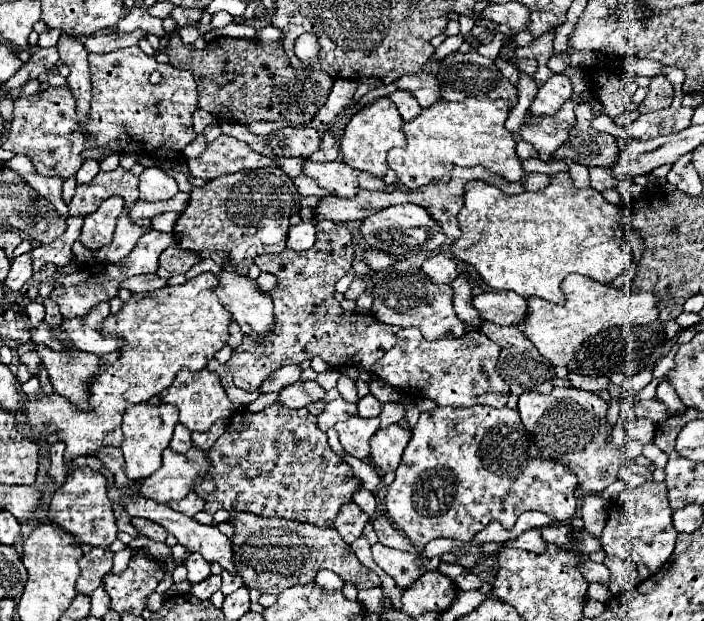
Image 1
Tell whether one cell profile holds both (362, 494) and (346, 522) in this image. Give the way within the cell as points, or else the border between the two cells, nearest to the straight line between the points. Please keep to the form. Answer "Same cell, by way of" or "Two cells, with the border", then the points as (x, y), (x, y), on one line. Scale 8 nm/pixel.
Two cells, with the border (352, 501), (356, 502), (356, 504), (358, 504), (360, 508), (363, 508), (366, 511), (366, 514), (368, 514), (368, 516), (371, 519)

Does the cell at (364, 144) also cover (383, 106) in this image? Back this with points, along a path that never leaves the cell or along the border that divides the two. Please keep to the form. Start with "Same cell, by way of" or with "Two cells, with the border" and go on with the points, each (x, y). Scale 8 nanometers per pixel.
Same cell, by way of (377, 110)

